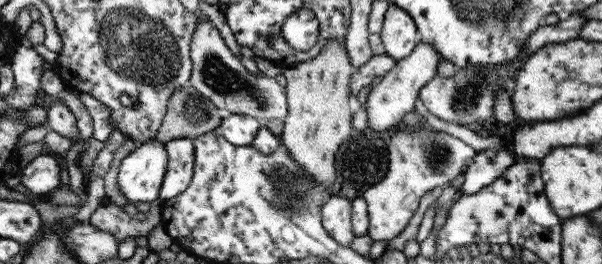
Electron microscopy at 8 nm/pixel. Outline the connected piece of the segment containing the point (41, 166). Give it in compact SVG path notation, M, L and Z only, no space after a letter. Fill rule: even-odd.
M43 152L20 169L19 183L30 193L42 196L61 185L58 173L53 155Z

